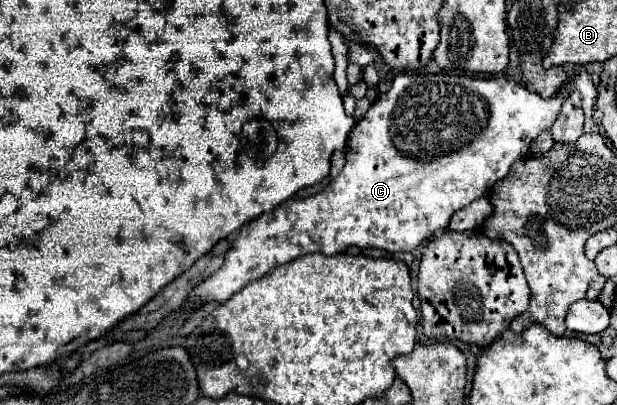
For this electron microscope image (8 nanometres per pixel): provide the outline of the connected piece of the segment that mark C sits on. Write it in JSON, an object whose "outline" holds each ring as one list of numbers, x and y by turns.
{"outline":[[445,72,419,76,399,74,393,80,389,92,379,94,363,120,351,130,345,148,347,162,341,174,319,194,303,200,291,198,277,206,275,212,265,212,257,220,245,224,233,238,225,264,205,282,201,282,189,294,189,300,201,300,201,304,211,300,225,302,245,284,259,280,269,270,289,264,305,254,321,252,331,256,345,252,347,246,357,246,361,250,379,248,385,252,415,250,421,242,431,238,435,230,445,228,457,210,469,206,475,198,485,196,517,160,527,158,531,142,541,132,551,130,567,94,571,92,573,78,575,76,569,76,555,96,541,98,539,94,503,76,483,80]]}

